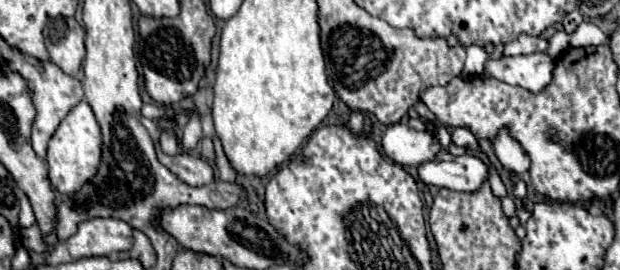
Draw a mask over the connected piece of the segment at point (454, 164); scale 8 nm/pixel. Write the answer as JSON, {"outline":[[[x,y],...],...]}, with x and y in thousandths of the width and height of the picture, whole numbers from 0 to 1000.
{"outline":[[[706,467],[700,500],[711,533],[711,567],[676,619],[676,656],[685,685],[718,693],[727,707],[766,715],[789,663],[789,619],[766,574],[734,581],[723,559],[729,526],[727,496],[716,467]]]}

